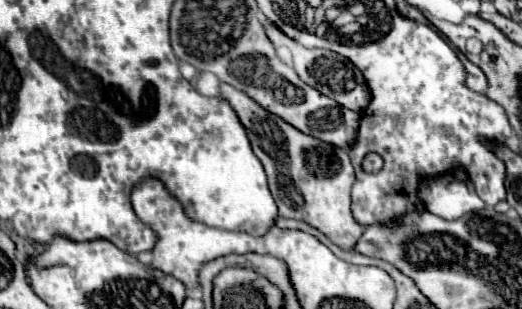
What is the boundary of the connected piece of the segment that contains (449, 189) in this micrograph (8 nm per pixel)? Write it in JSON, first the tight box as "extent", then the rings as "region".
{"extent":[419,178,485,220],"region":[[[461,178],[423,180],[419,184],[419,198],[423,206],[445,220],[457,220],[467,212],[485,208],[485,202],[475,194],[471,184]]]}

